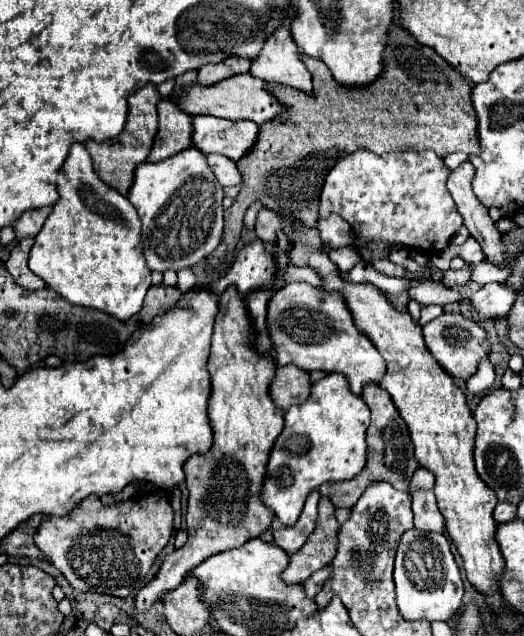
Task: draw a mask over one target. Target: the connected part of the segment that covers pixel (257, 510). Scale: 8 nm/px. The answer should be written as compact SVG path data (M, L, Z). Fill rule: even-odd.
M228 287L218 303L220 311L214 323L212 355L208 361L212 377L208 411L214 427L214 445L206 455L192 455L184 465L186 487L190 493L186 513L188 543L166 555L156 579L138 591L134 603L138 611L150 609L156 599L176 589L184 581L184 575L198 567L206 557L236 549L246 541L260 537L274 521L274 513L262 505L260 495L270 449L284 429L284 411L270 399L270 383L274 379L276 363L254 349L254 329L250 317L246 317L248 313L242 295L234 287Z

